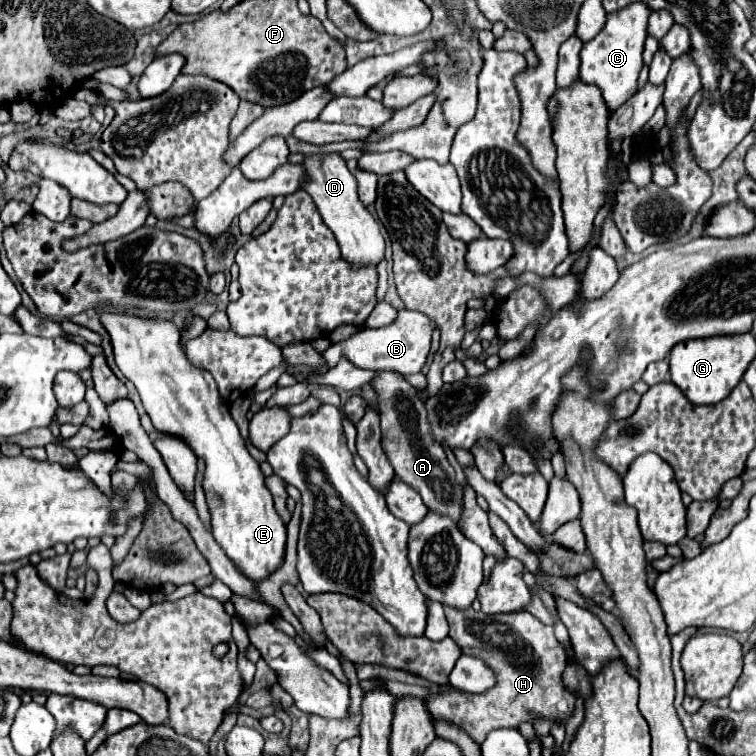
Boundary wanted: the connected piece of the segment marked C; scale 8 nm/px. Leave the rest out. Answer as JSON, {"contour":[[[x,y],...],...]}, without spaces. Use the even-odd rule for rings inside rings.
{"contour":[[[631,2],[631,6],[625,6],[623,10],[617,10],[615,14],[607,14],[607,22],[601,28],[601,32],[593,40],[583,44],[579,78],[583,82],[589,82],[601,88],[607,108],[611,112],[617,110],[623,102],[627,102],[637,90],[637,78],[643,66],[641,54],[643,54],[643,44],[647,38],[649,14],[651,14],[649,6],[643,6],[643,2]]]}

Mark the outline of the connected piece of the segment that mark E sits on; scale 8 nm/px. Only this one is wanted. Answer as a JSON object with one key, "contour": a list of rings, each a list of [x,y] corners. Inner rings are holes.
{"contour":[[[101,314],[101,322],[111,336],[115,362],[123,376],[135,384],[153,426],[163,434],[181,436],[205,460],[203,488],[211,510],[211,532],[219,546],[241,574],[247,574],[253,582],[267,580],[285,560],[285,524],[273,508],[273,498],[263,484],[263,472],[247,452],[213,376],[189,364],[179,346],[181,332],[169,320]]]}

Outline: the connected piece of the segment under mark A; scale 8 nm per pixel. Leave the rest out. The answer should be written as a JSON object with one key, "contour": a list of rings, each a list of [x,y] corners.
{"contour":[[[387,370],[375,372],[375,378],[369,382],[377,392],[379,416],[381,416],[381,446],[387,454],[395,476],[409,484],[429,506],[431,512],[443,514],[459,524],[463,510],[463,488],[455,480],[455,470],[443,454],[441,446],[431,442],[429,424],[423,400],[417,396],[417,390],[405,380],[403,374],[393,374]]]}

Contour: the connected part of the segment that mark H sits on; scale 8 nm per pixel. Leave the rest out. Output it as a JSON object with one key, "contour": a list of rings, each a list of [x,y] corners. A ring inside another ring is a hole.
{"contour":[[[445,606],[449,636],[461,646],[463,654],[485,660],[495,672],[497,684],[483,694],[467,694],[447,688],[429,696],[429,712],[435,720],[445,720],[467,732],[477,744],[497,728],[519,728],[523,722],[549,720],[551,724],[565,724],[575,710],[577,696],[563,684],[567,654],[563,644],[555,638],[553,626],[539,622],[533,614],[513,612],[485,616],[483,612],[453,610]]]}

